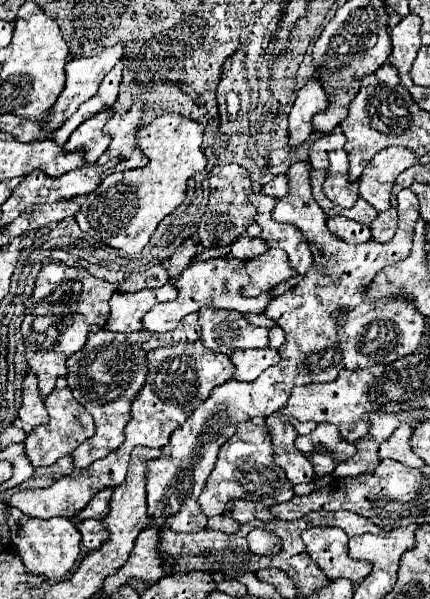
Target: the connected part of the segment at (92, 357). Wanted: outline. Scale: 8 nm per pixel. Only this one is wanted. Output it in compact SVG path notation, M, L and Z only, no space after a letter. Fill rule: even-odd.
M101 328L99 332L91 332L87 338L85 348L69 356L67 360L67 382L73 392L73 398L83 404L91 416L95 418L95 434L91 440L85 440L75 452L73 460L75 466L85 468L99 460L101 456L107 456L123 442L123 428L131 420L129 408L133 400L137 398L137 392L141 392L141 384L145 384L145 372L147 372L147 352L141 348L145 340L151 338L151 332L139 330L131 334L117 334Z

